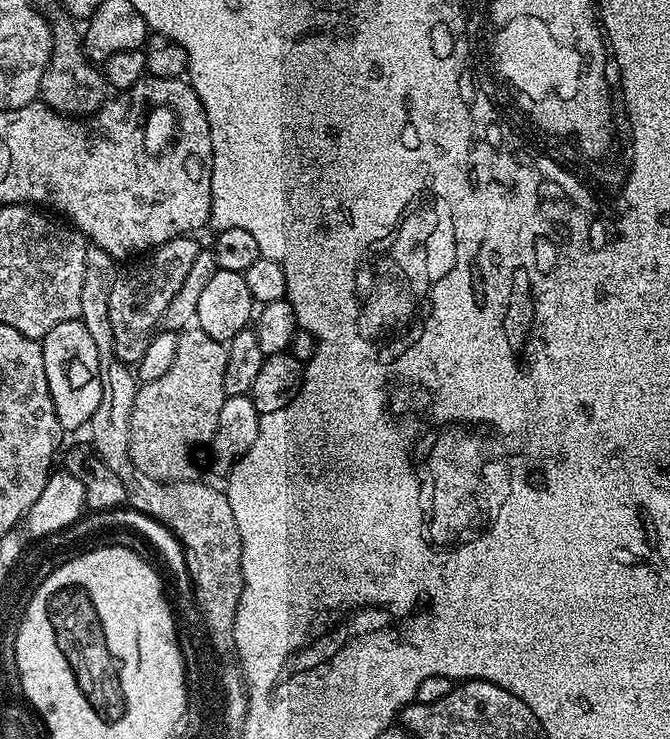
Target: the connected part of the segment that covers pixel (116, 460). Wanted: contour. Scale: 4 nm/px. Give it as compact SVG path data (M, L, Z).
M89 246L86 250L86 270L82 278L82 310L79 320L86 326L94 346L98 346L102 382L102 402L98 402L98 410L94 410L90 421L90 444L96 455L106 462L106 466L110 466L110 470L114 470L114 474L122 478L122 486L126 486L127 507L157 520L180 541L198 612L208 612L208 620L216 620L216 624L228 624L228 620L236 617L244 579L240 573L242 542L238 534L238 522L234 522L234 510L230 510L227 491L220 489L219 492L218 489L203 484L199 478L167 484L142 474L128 459L130 414L134 410L138 377L127 363L117 358L114 350L113 331L108 318L108 297L117 271L118 264L113 256L100 248Z

